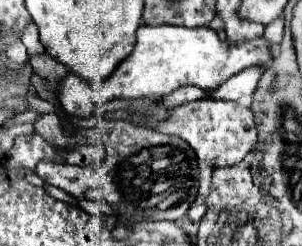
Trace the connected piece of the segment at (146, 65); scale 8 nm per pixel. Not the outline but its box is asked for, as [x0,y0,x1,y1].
[59,25,271,117]

